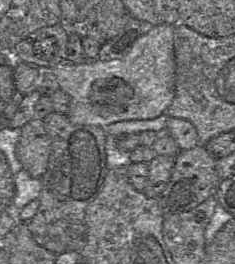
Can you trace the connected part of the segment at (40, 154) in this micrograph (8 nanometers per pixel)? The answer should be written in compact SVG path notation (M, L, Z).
M34 118L20 129L16 155L32 177L41 179L46 172L51 152L50 137L43 119Z

